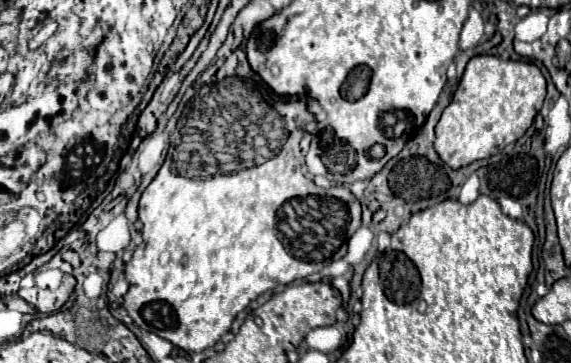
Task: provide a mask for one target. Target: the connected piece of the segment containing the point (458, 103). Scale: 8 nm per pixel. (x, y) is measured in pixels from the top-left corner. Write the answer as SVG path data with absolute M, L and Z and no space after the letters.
M475 55L468 61L452 103L436 125L434 149L452 169L490 157L520 139L532 125L546 97L546 79L534 63L500 61L492 55Z

